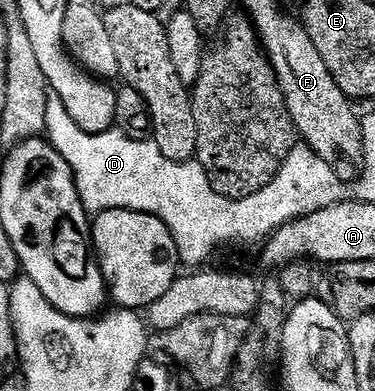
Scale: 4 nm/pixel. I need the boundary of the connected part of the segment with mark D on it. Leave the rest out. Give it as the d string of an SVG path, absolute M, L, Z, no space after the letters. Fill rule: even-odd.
M57 93L48 94L46 119L51 126L46 133L47 140L71 167L89 214L103 213L106 209L133 209L162 219L180 246L181 262L192 265L188 267L203 266L200 264L210 260L219 245L241 241L244 245L263 246L287 221L310 215L338 200L335 187L324 185L324 160L303 143L295 145L278 175L262 191L233 199L214 191L199 161L166 159L155 140L135 141L119 131L87 133L73 127Z

